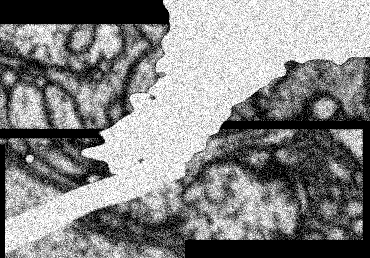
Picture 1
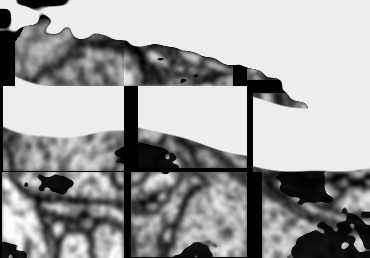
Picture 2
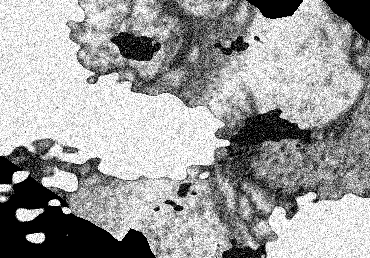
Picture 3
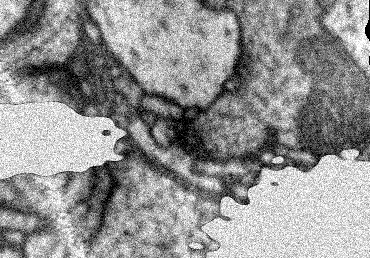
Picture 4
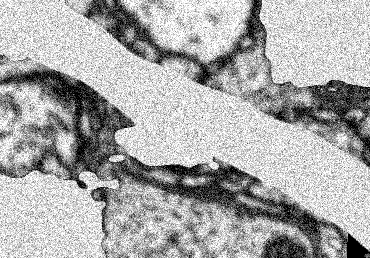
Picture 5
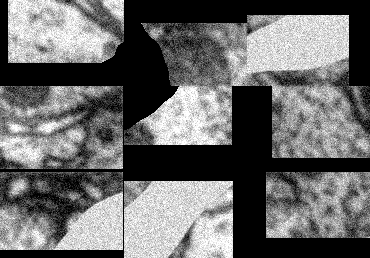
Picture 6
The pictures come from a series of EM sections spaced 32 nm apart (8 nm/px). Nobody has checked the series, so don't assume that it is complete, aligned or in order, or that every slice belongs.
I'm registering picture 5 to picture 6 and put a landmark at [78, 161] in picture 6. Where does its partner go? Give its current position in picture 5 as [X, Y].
[299, 114]

